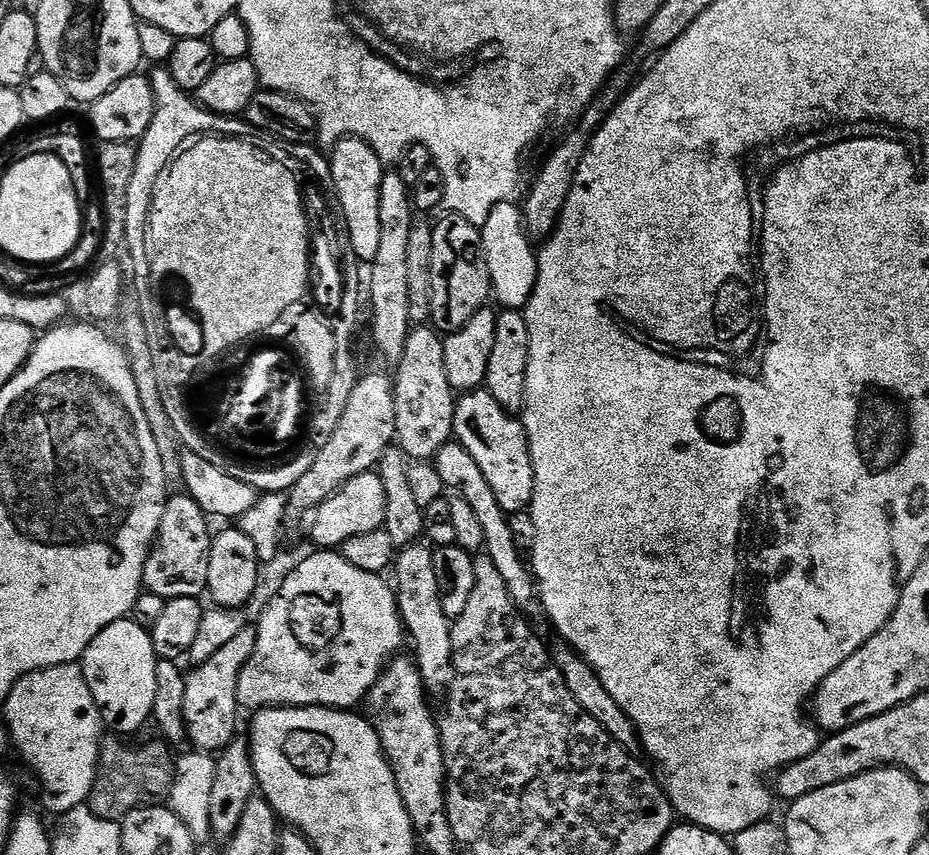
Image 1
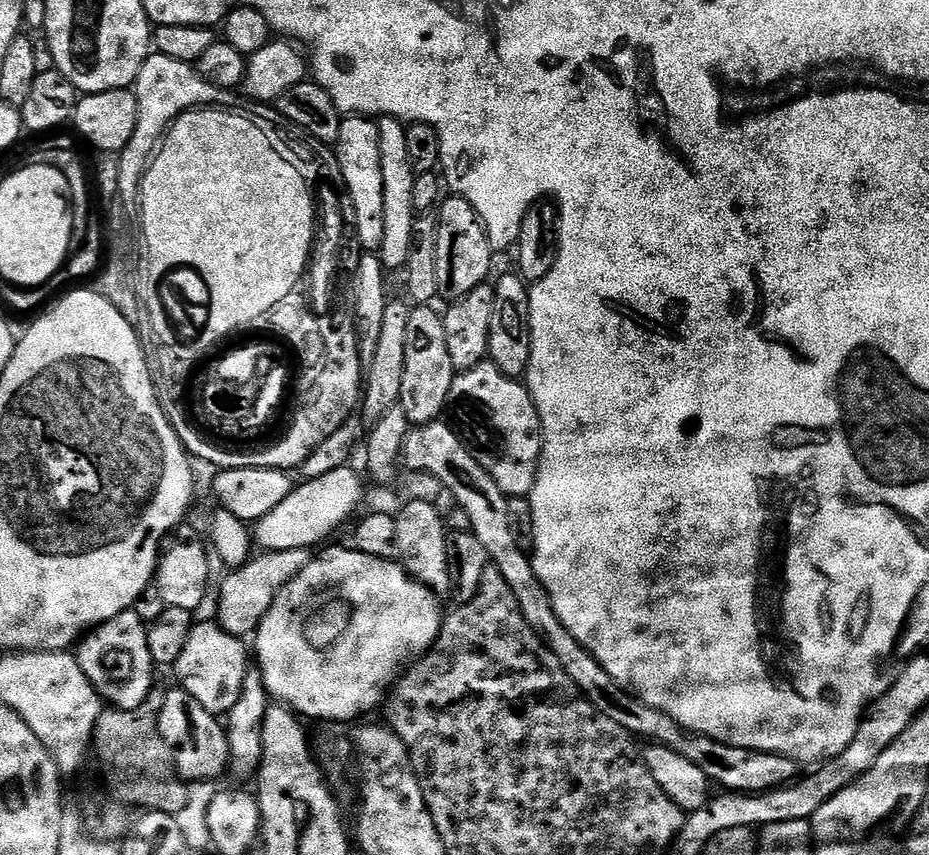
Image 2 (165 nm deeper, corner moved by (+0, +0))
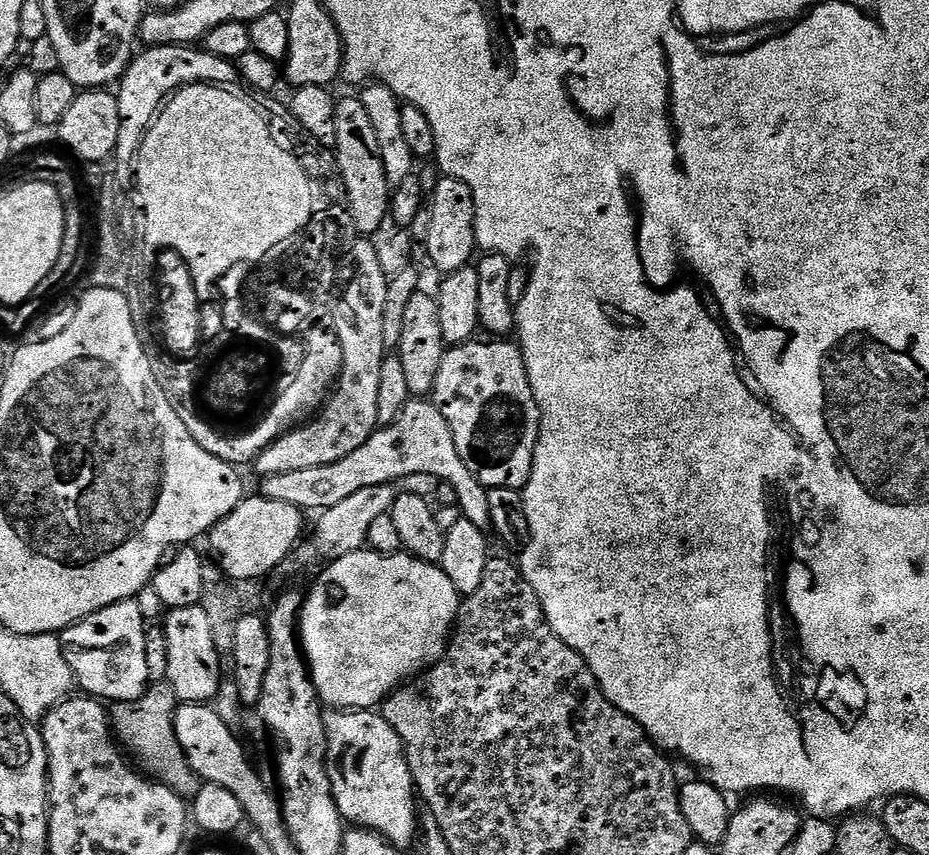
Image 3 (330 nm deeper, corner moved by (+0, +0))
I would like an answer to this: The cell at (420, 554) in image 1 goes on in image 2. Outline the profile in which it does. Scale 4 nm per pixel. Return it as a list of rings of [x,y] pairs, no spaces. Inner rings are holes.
[[[413,500],[404,502],[400,512],[395,513],[395,559],[411,580],[426,586],[434,593],[448,594],[452,590],[450,566],[446,558],[450,532],[449,529],[444,529],[444,520],[440,517],[438,509],[436,504],[430,502],[414,502]]]

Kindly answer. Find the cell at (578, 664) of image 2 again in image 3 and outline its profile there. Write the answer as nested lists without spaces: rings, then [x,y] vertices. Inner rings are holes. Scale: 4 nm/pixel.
[[[424,398],[413,399],[400,411],[394,423],[377,427],[372,437],[362,442],[354,454],[348,454],[338,462],[310,466],[310,470],[294,470],[290,474],[263,477],[262,495],[274,502],[290,502],[290,506],[298,506],[311,514],[312,511],[315,513],[338,506],[338,502],[350,498],[350,494],[358,494],[358,490],[403,482],[410,474],[434,474],[444,484],[454,486],[456,503],[463,519],[481,526],[493,523],[488,489],[478,482],[478,478],[474,478],[474,474],[470,474],[466,462],[462,462],[458,446],[454,446],[454,434],[446,418],[442,418],[442,410]]]

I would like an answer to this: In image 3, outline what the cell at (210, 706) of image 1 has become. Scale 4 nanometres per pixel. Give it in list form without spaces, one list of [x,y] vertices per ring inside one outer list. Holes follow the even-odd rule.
[[[201,606],[173,608],[163,617],[162,627],[168,647],[168,678],[177,701],[185,704],[208,704],[219,692],[220,666],[214,646],[213,631],[206,610]]]

